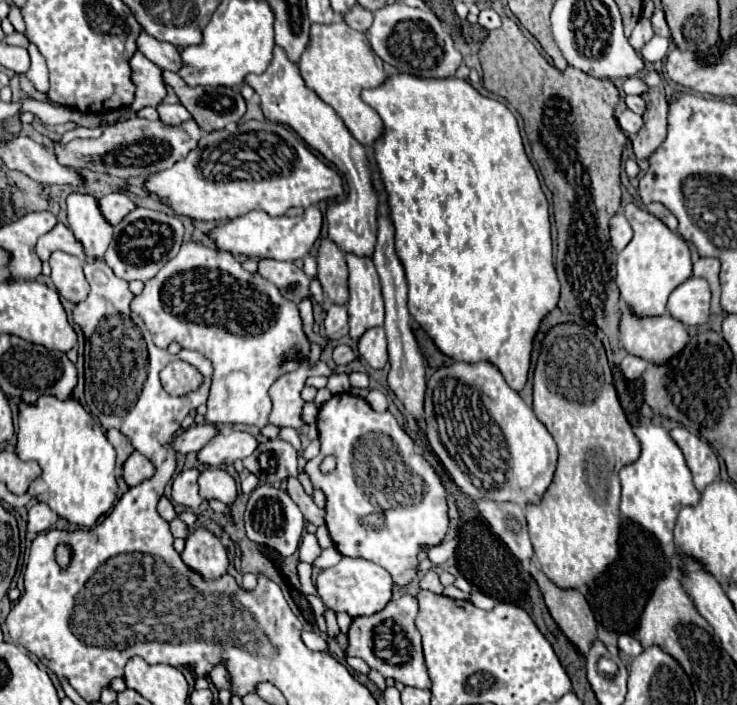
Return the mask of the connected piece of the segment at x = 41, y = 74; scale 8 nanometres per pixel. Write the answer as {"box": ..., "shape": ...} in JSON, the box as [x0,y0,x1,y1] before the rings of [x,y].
{"box":[26,43,48,93],"shape":[[[34,43],[28,45],[28,53],[30,53],[30,59],[32,59],[32,65],[30,65],[30,71],[26,73],[28,79],[34,83],[34,87],[42,93],[48,91],[48,67],[46,67],[46,61],[44,57],[40,55],[38,47]]]}

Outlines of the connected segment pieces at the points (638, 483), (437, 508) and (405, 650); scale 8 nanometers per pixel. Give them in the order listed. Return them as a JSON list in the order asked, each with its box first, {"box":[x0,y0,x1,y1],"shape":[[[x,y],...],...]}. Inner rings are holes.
[{"box":[620,423,700,545],"shape":[[[642,423],[636,429],[636,437],[640,439],[642,455],[636,463],[626,465],[620,471],[620,481],[622,481],[620,511],[624,517],[642,525],[662,545],[666,545],[672,543],[672,529],[678,511],[686,505],[696,505],[700,501],[700,493],[692,483],[692,473],[686,467],[680,447],[670,439],[664,427],[656,423]]]},{"box":[304,393,448,585],"shape":[[[350,393],[334,395],[320,407],[318,431],[322,443],[320,453],[306,463],[304,471],[310,477],[312,487],[320,489],[326,497],[326,525],[336,549],[346,557],[368,559],[384,567],[392,575],[394,583],[408,585],[416,577],[418,551],[426,545],[438,545],[448,531],[446,491],[440,483],[440,477],[416,451],[414,441],[406,435],[390,411],[376,413],[364,399]],[[328,453],[338,457],[338,465],[334,473],[322,475],[318,471],[318,463]]]},{"box":[346,593,432,689],"shape":[[[406,593],[398,599],[392,599],[382,611],[370,615],[370,617],[356,617],[348,631],[350,647],[346,653],[362,657],[380,675],[392,677],[394,681],[400,681],[402,685],[430,689],[432,683],[430,683],[424,655],[422,655],[420,633],[414,625],[416,613],[418,613],[418,599],[416,599],[416,595]]]}]

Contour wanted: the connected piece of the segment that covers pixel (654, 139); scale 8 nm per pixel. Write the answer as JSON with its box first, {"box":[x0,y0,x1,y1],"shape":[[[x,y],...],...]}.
{"box":[632,73,668,161],"shape":[[[648,73],[644,77],[650,91],[644,95],[646,113],[644,113],[644,129],[632,141],[634,155],[640,161],[648,161],[654,151],[658,151],[666,139],[666,113],[668,101],[664,95],[664,83],[656,73]]]}

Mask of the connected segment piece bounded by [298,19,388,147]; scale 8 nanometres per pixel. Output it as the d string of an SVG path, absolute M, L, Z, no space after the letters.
M336 19L330 25L310 27L310 43L298 63L306 87L338 113L352 137L364 147L374 147L376 141L384 135L380 115L360 99L362 89L380 87L388 79L382 59L374 59L374 55L376 53L372 51L364 33L348 27L342 19Z

